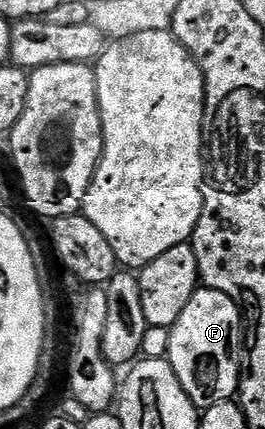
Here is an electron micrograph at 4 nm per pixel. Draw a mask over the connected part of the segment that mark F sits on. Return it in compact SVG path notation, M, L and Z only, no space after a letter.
M200 288L185 304L185 312L170 327L171 339L166 359L171 363L181 388L200 411L213 404L232 401L239 393L241 357L241 315L239 306L225 292Z

